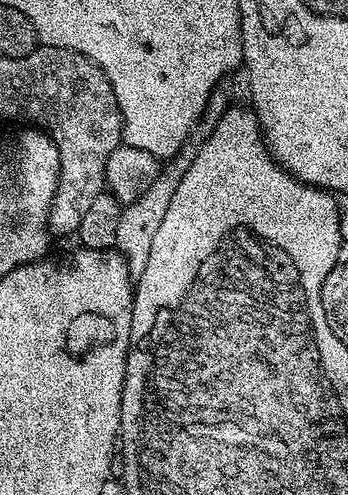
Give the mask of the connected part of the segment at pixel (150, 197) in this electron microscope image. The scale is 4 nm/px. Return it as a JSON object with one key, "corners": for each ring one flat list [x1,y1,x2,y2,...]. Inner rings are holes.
{"corners":[[226,86,214,88,206,103,204,114,198,121,198,125,192,130,186,145,175,156,165,161,164,167,154,177,152,186,148,186,148,190,144,190,144,194,140,194,140,198,136,202,123,207,120,214,120,226,116,226,116,248,126,259,131,277,137,278,140,274,144,274,144,266,148,266,148,253,152,251,152,241,155,238,156,229,160,226,160,221,164,219,164,214,168,211,168,205,172,203,172,194,176,194,176,186,180,186,180,178,184,178,188,166,192,166,202,143,209,138,212,130,220,122,222,115,231,106,232,100,230,100,230,92,226,89]]}

